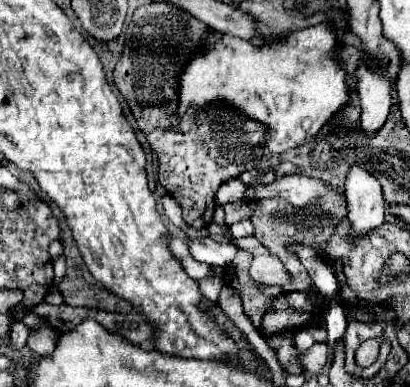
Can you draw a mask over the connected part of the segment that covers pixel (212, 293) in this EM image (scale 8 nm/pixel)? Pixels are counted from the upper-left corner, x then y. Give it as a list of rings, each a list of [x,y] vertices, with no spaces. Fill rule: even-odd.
[[[210,276],[210,278],[202,278],[202,280],[198,280],[198,284],[200,284],[200,290],[202,290],[204,298],[212,300],[214,304],[218,304],[220,290],[222,290],[222,286],[224,286],[222,278],[220,278],[220,276]]]

